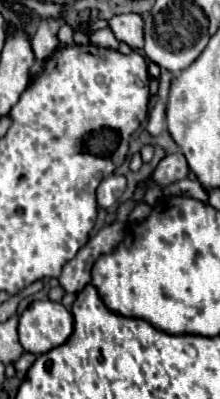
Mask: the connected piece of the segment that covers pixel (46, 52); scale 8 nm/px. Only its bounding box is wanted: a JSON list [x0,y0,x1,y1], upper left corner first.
[32,19,64,59]

